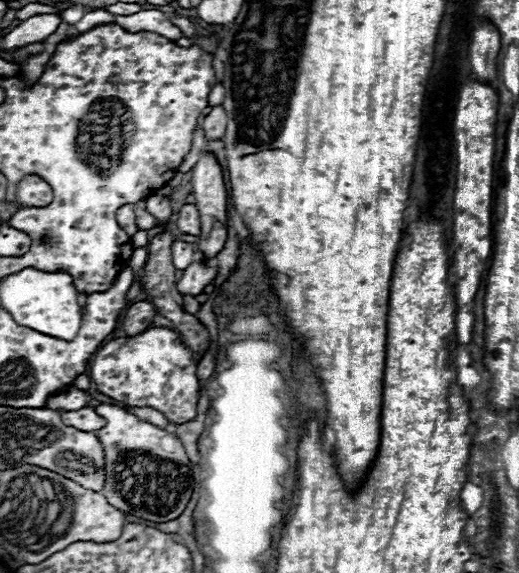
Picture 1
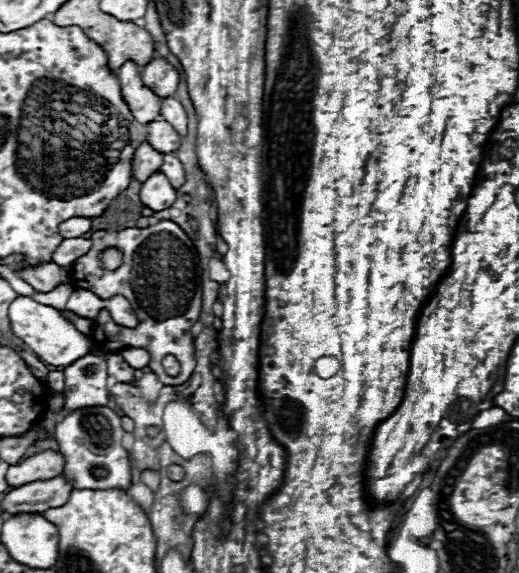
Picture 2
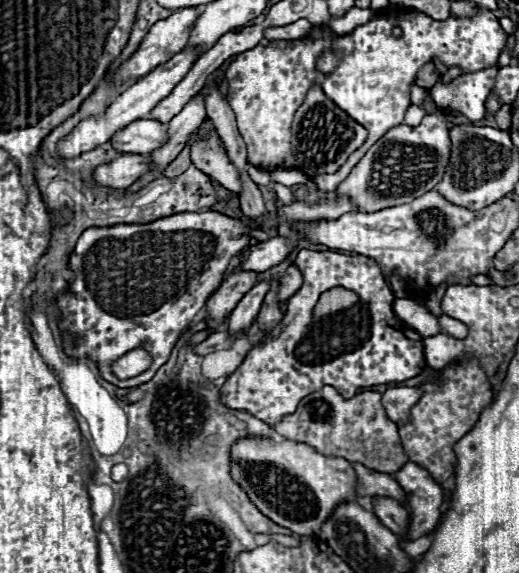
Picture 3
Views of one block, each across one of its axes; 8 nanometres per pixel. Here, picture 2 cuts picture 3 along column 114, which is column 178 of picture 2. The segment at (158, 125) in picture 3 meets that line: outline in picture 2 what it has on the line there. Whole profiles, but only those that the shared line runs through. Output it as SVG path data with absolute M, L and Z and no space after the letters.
M154 120L154 122L150 122L148 142L154 146L154 150L158 150L162 154L168 154L168 152L178 150L180 134L174 130L174 126L170 126L170 122Z

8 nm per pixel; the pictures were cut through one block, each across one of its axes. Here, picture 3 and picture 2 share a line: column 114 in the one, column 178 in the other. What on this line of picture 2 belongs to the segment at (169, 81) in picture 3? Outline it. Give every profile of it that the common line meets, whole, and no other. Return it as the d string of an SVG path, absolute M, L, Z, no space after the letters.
M170 96L170 98L164 98L164 100L162 100L160 118L166 120L166 122L170 122L170 124L178 130L180 136L186 134L186 130L188 130L188 116L186 116L186 110L184 110L184 106L180 104L178 98Z

